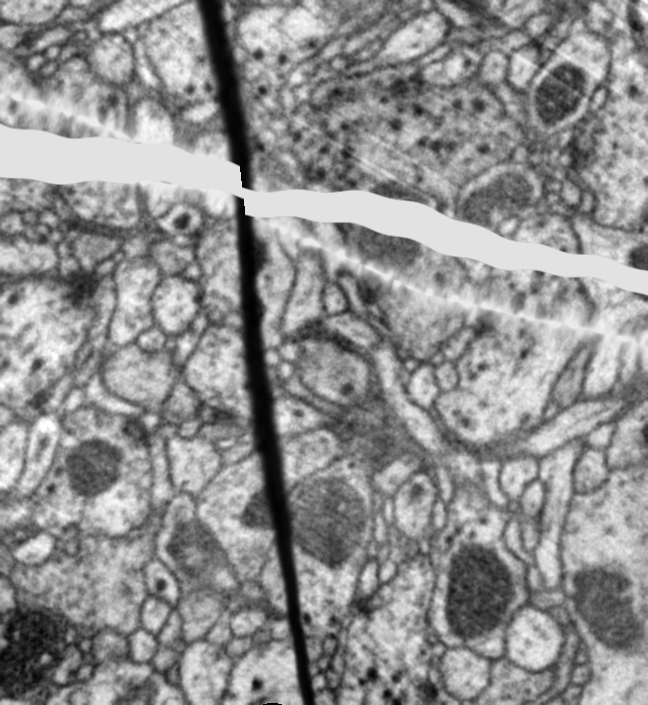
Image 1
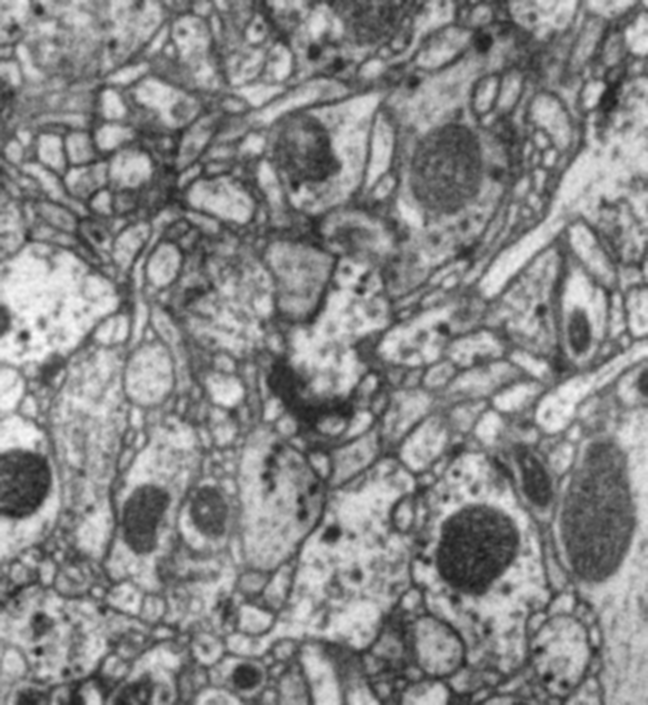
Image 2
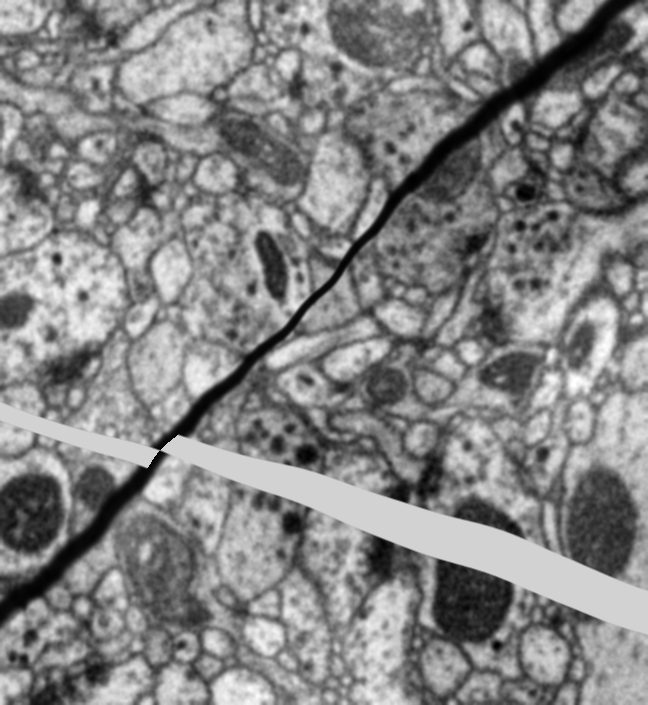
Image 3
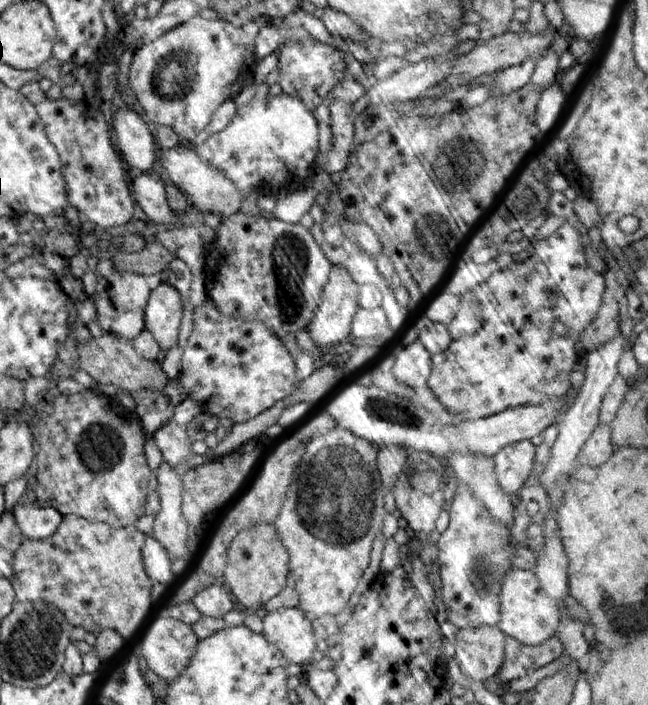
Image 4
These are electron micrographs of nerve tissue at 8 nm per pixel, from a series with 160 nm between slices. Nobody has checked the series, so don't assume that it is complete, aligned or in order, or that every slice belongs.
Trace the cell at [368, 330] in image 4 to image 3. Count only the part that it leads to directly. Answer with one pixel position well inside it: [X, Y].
[405, 323]

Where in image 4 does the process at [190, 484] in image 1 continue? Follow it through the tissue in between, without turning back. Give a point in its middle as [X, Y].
[175, 445]

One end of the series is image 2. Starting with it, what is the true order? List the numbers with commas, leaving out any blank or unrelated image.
2, 3, 1, 4

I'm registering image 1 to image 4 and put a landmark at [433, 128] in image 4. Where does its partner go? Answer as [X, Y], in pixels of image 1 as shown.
[394, 106]

